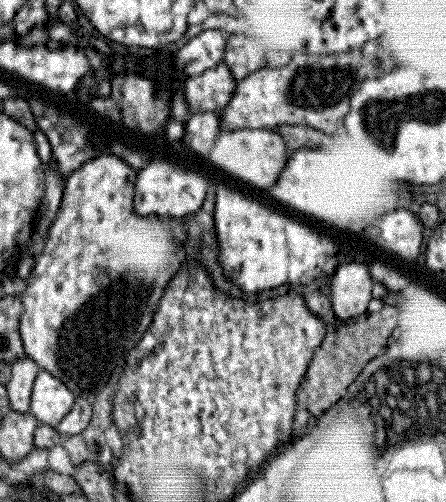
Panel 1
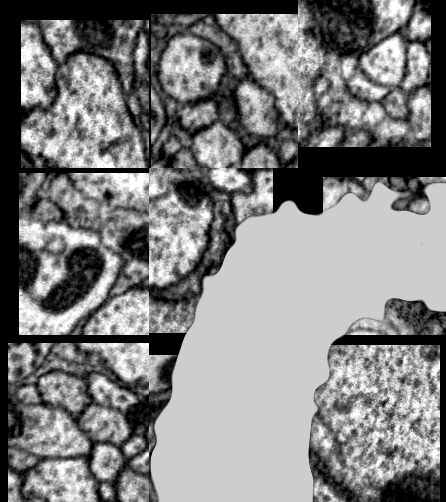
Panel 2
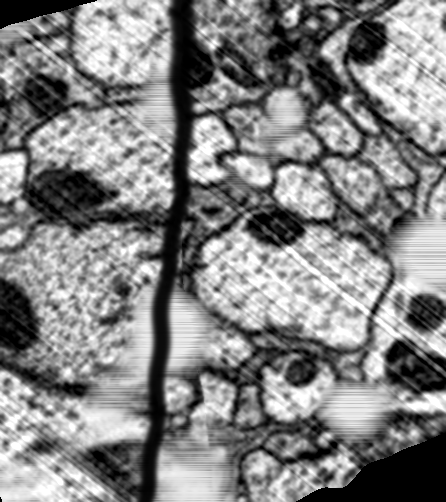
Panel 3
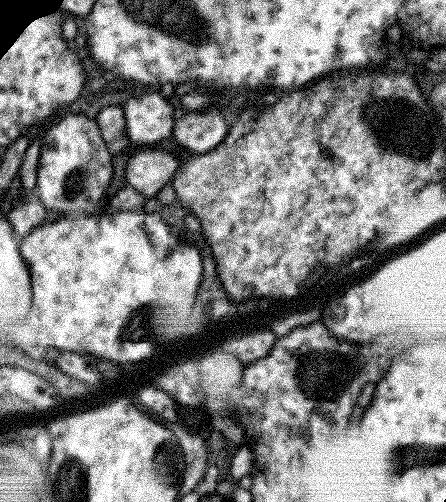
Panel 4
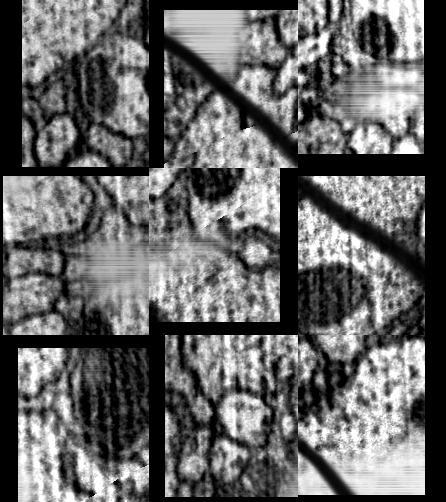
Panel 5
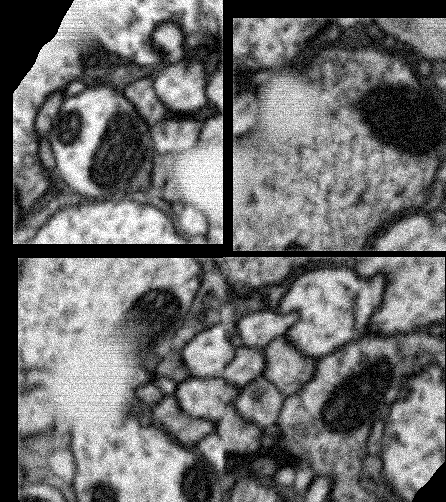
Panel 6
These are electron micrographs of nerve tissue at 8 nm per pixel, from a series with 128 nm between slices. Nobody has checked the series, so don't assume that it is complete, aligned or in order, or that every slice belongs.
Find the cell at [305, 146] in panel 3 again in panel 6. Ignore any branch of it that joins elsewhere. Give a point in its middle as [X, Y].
[248, 362]

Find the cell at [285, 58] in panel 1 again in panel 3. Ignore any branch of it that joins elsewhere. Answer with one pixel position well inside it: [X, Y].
[403, 199]

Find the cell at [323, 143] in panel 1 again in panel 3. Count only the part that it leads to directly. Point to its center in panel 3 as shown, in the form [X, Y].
[347, 221]

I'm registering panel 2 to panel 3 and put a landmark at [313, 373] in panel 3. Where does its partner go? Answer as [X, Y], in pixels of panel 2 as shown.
[204, 56]

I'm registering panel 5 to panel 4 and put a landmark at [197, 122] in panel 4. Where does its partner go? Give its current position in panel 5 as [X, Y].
[309, 353]

